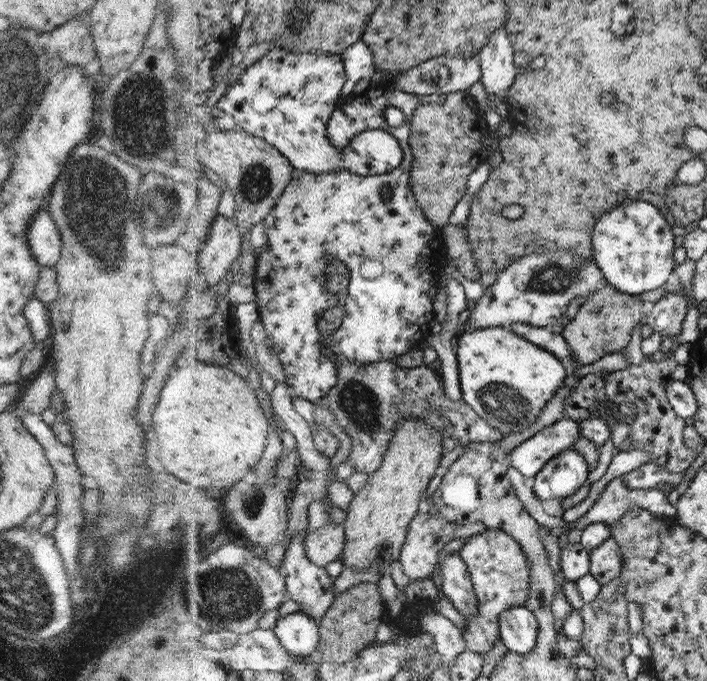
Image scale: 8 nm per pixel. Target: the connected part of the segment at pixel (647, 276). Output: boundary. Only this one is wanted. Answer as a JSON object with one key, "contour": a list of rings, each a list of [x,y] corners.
{"contour":[[[633,201],[617,205],[596,221],[591,236],[593,261],[608,285],[626,294],[639,295],[666,284],[674,270],[674,234],[664,216],[648,201]]]}

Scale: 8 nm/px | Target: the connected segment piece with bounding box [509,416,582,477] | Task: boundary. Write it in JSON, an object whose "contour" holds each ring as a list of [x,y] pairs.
{"contour":[[[565,416],[542,428],[532,438],[527,438],[511,450],[512,466],[525,477],[533,477],[542,472],[547,462],[563,450],[573,448],[574,441],[582,437],[579,423]]]}

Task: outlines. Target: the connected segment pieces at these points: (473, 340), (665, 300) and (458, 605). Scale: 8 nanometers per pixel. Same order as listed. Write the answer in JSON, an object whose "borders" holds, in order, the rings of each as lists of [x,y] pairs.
{"borders":[[[[496,326],[464,332],[460,336],[456,336],[454,342],[456,343],[454,350],[457,356],[462,400],[490,426],[498,428],[504,434],[512,432],[512,430],[519,431],[518,420],[520,420],[522,428],[528,428],[530,424],[534,424],[540,410],[544,408],[544,404],[554,396],[554,392],[566,378],[564,365],[560,359],[505,327]]],[[[667,293],[654,303],[652,312],[644,319],[647,331],[656,331],[662,337],[678,336],[688,311],[687,298],[679,293]]],[[[450,553],[440,562],[440,576],[443,580],[441,593],[451,601],[460,614],[475,614],[479,602],[469,570],[460,559],[460,554]]]]}

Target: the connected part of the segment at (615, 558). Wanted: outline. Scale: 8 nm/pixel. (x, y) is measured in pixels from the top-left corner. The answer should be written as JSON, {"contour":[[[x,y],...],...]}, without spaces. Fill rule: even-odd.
{"contour":[[[612,538],[590,553],[589,574],[602,586],[619,578],[622,572],[622,548]]]}

